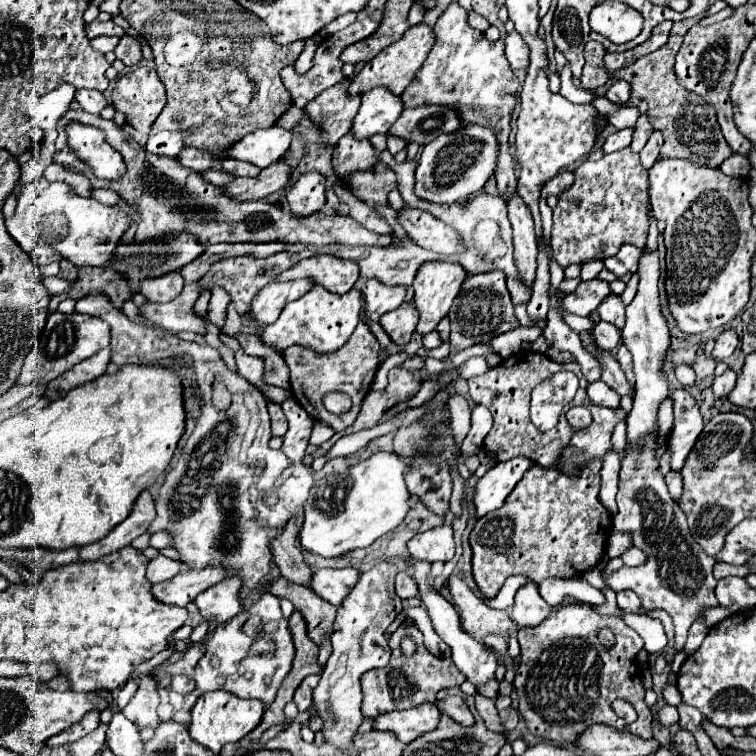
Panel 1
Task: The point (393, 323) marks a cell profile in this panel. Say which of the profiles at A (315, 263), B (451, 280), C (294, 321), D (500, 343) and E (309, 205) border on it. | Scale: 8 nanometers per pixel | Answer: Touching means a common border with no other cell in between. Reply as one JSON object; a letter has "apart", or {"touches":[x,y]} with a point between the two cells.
{"A":"apart","B":{"touches":[418,315]},"C":"apart","D":"apart","E":"apart"}

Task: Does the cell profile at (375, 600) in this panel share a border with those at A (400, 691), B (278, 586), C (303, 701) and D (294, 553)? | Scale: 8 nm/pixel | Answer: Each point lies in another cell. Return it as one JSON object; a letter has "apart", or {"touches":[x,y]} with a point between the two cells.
{"A":{"touches":[368,671]},"B":{"touches":[333,622]},"C":{"touches":[314,687]},"D":"apart"}

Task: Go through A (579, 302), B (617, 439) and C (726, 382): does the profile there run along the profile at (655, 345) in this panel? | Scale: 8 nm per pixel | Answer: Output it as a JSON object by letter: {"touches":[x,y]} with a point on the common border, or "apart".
{"A":"apart","B":{"touches":[626,431]},"C":"apart"}

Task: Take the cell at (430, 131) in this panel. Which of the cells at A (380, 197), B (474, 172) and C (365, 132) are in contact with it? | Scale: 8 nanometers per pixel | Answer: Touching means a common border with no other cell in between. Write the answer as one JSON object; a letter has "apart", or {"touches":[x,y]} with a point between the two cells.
{"A":"apart","B":{"touches":[441,134]},"C":{"touches":[395,120]}}

